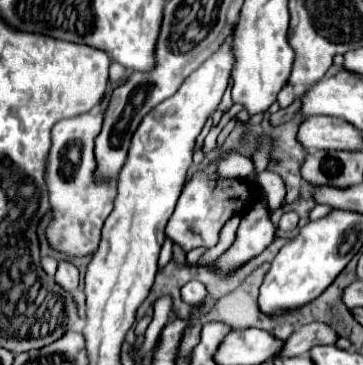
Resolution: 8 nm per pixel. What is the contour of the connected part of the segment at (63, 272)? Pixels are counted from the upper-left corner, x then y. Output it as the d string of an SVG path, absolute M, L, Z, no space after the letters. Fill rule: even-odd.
M60 260L58 262L58 272L56 272L54 278L64 290L72 292L78 286L78 268L70 260Z

